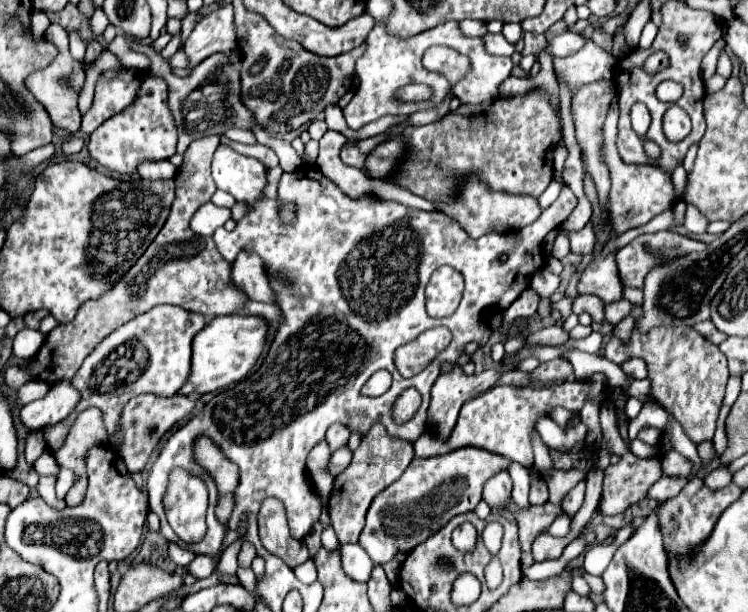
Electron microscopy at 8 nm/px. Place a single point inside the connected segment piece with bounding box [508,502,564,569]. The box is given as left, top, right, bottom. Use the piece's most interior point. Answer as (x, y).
(537, 518)

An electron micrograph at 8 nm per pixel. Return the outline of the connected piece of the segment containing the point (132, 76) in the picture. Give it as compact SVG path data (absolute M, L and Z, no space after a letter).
M120 68L112 80L108 80L104 72L100 72L94 102L90 110L86 110L86 116L82 116L82 130L86 134L92 134L106 118L128 108L134 102L136 92L140 90L142 76L144 74L136 68Z

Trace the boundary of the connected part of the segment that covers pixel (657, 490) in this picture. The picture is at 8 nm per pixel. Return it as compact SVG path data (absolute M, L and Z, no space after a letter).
M662 476L662 478L648 490L648 498L654 498L654 500L658 500L658 502L664 502L664 500L668 500L668 498L674 498L686 484L688 484L686 478Z

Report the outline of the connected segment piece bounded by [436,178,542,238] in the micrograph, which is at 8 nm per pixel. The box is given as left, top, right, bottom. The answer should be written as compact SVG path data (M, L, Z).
M464 178L464 186L460 186L460 198L456 202L436 202L436 208L450 214L460 226L472 236L480 238L488 232L516 232L532 222L538 220L542 214L540 204L536 198L528 194L508 194L508 192L494 192L484 186L484 182L476 182L476 178Z

